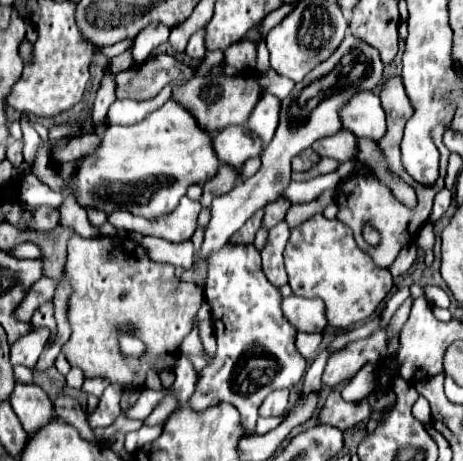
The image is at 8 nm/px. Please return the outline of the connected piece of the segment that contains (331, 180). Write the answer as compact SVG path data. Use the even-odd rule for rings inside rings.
M345 162L333 174L317 176L317 178L311 178L307 182L291 182L291 186L287 188L285 196L293 204L313 202L313 200L317 200L326 190L336 190L337 184L343 182L345 178L353 174L356 168L357 165L354 162Z

